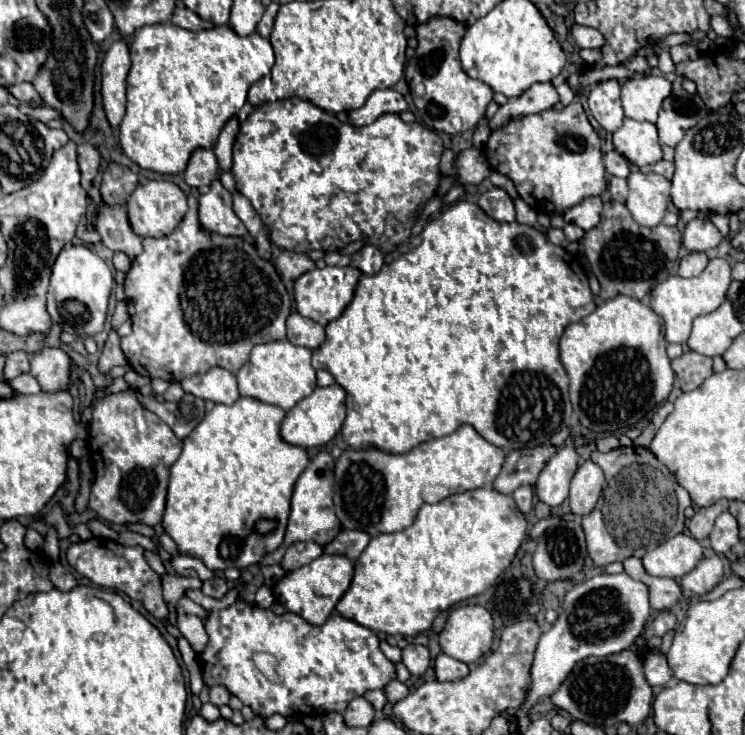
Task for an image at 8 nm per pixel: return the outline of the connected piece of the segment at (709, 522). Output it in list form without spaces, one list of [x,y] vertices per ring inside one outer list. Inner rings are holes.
[[[718,500],[716,504],[708,506],[708,508],[698,508],[696,514],[692,516],[688,528],[692,532],[692,536],[696,540],[704,540],[710,536],[712,532],[712,526],[714,526],[714,520],[724,512],[728,510],[728,500]]]

